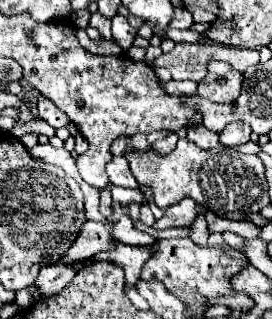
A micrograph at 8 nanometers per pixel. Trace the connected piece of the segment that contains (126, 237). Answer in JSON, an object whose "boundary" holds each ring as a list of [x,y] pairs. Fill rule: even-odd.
{"boundary":[[[129,215],[121,217],[121,219],[115,224],[112,235],[113,237],[129,245],[146,245],[152,244],[157,239],[147,233],[136,231],[132,226],[132,221],[129,219]]]}

